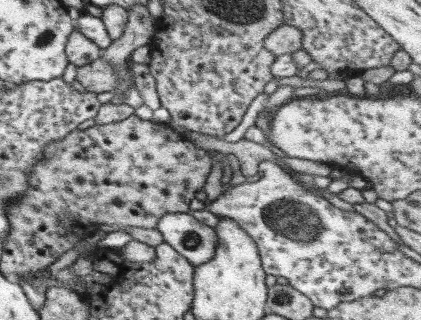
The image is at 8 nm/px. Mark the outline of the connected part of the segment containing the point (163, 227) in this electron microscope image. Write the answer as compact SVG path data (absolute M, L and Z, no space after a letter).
M164 213L157 220L155 229L159 231L164 242L177 251L189 265L195 267L209 261L216 248L216 233L212 227L203 225L199 220L187 213Z

